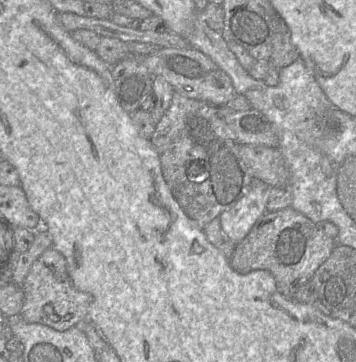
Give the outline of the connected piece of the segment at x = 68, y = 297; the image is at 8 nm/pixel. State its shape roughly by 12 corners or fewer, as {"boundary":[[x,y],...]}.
{"boundary":[[53,246],[33,262],[19,318],[57,331],[88,321],[74,287]]}

